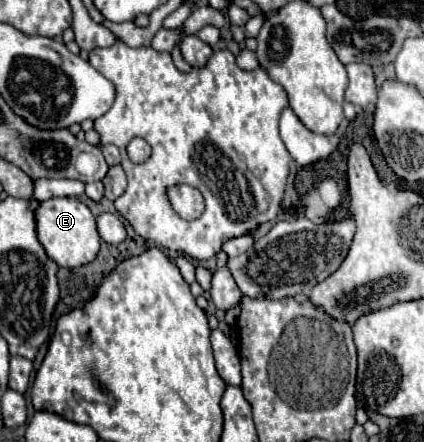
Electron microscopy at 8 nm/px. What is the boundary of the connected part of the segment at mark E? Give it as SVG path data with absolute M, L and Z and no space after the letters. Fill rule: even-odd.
M52 198L40 204L36 210L36 230L38 240L44 246L46 254L64 268L78 268L96 260L100 252L102 238L96 230L96 218L90 208L76 198Z

